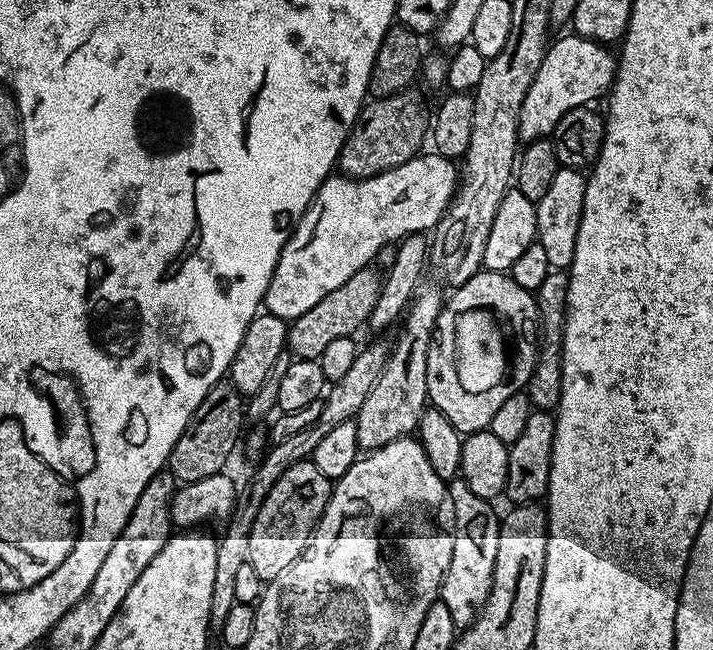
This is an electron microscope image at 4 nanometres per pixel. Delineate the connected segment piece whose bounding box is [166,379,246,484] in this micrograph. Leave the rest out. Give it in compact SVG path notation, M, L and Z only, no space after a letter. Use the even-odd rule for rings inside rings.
M222 379L202 398L198 410L190 418L186 430L174 442L174 450L168 455L167 471L180 484L198 482L227 469L228 459L240 440L240 431L246 425L246 400L227 379Z

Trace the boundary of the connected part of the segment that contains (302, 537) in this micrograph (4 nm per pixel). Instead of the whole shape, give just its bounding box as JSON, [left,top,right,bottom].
[247,459,333,582]

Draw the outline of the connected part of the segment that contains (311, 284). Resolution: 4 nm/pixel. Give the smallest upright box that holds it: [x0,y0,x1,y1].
[262,155,458,322]

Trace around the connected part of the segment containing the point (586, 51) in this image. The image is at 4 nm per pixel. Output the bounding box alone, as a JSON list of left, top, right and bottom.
[520,34,618,142]

